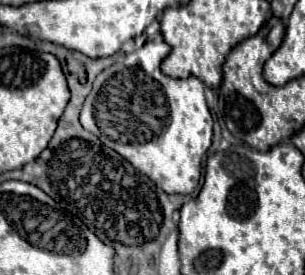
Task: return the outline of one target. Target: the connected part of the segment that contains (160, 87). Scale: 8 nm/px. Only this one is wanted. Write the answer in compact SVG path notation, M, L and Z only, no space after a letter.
M146 41L138 51L106 67L94 81L90 95L84 101L80 123L94 133L106 147L118 151L138 171L150 177L166 193L192 193L198 187L202 157L212 143L212 117L204 99L204 83L196 77L184 81L172 79L160 71L162 59L168 55L166 43Z

